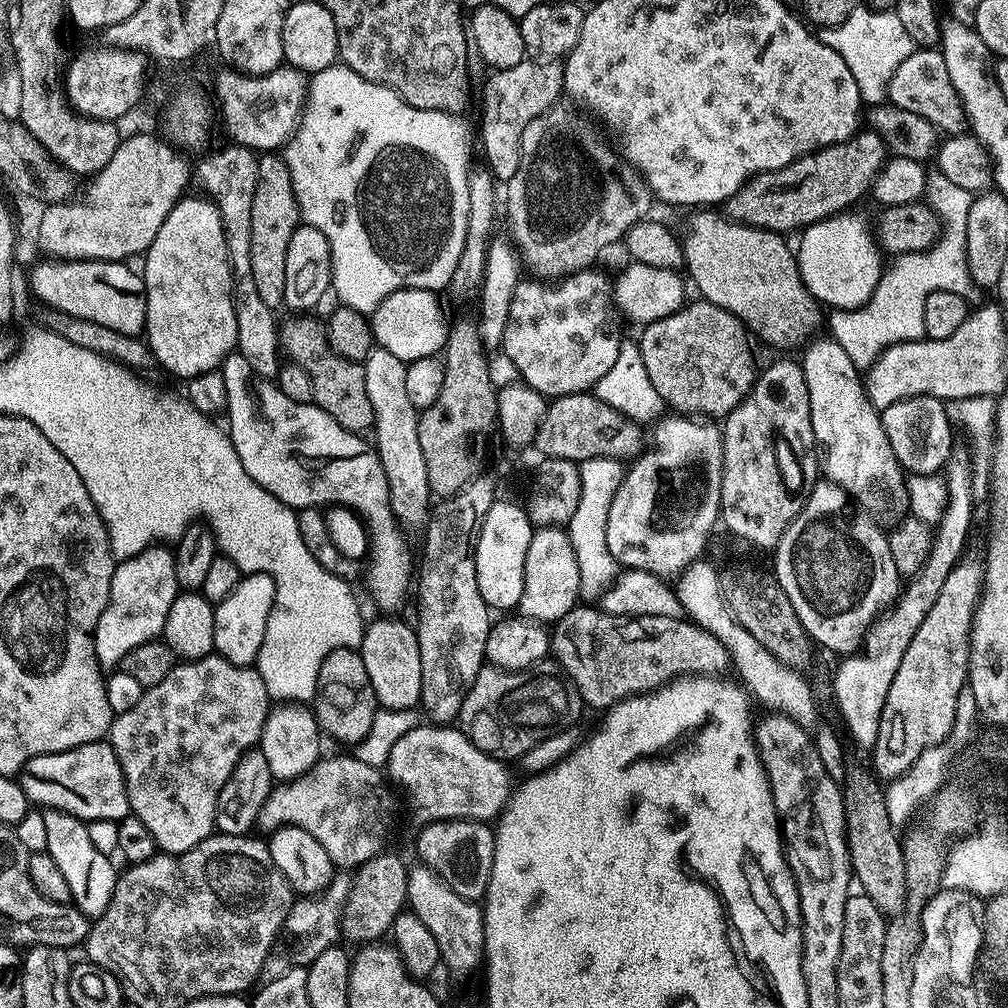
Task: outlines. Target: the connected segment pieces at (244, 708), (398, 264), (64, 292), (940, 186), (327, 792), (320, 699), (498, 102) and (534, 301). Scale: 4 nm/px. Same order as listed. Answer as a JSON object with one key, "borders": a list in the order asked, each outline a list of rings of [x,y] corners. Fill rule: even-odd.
{"borders":[[[[213,654],[203,656],[200,660],[177,663],[176,667],[170,670],[170,674],[166,674],[166,678],[162,678],[162,682],[158,682],[158,686],[144,689],[142,698],[138,698],[138,702],[133,708],[119,713],[113,719],[110,729],[110,743],[124,775],[128,807],[131,815],[137,816],[142,822],[142,826],[146,826],[146,830],[150,830],[157,849],[161,853],[175,854],[185,852],[194,846],[198,846],[198,842],[202,842],[207,836],[213,835],[216,826],[218,794],[222,790],[222,786],[226,786],[226,778],[230,778],[230,774],[234,770],[234,766],[241,754],[248,751],[259,741],[260,731],[264,729],[264,719],[268,717],[269,711],[270,697],[266,690],[266,682],[262,682],[262,674],[256,671],[255,667],[232,664],[226,658]]],[[[343,62],[331,64],[326,70],[311,73],[306,84],[304,110],[291,140],[284,145],[282,155],[290,170],[290,182],[294,186],[294,198],[300,207],[301,221],[314,230],[326,234],[332,251],[332,286],[337,301],[341,305],[363,313],[371,314],[390,294],[401,288],[424,288],[439,293],[440,288],[447,289],[452,282],[458,258],[462,258],[462,246],[466,242],[466,226],[470,214],[470,186],[468,185],[468,132],[464,124],[455,115],[434,110],[418,110],[410,106],[393,88],[370,82],[362,78],[355,70]],[[364,184],[364,208],[360,205],[360,187]]],[[[54,262],[40,264],[32,272],[32,292],[44,305],[74,315],[76,318],[90,319],[101,326],[112,327],[118,334],[139,337],[144,332],[144,282],[132,272],[124,262]]],[[[939,170],[927,173],[927,184],[923,195],[926,203],[936,215],[940,223],[940,233],[932,247],[924,252],[907,252],[904,256],[895,257],[892,265],[885,267],[880,274],[876,289],[873,290],[869,300],[860,308],[850,310],[833,309],[830,316],[831,337],[836,340],[854,362],[857,370],[867,370],[890,346],[910,342],[911,340],[923,340],[924,315],[926,314],[926,298],[935,292],[953,292],[962,297],[969,295],[968,291],[974,288],[970,270],[967,268],[967,242],[966,220],[969,217],[973,193],[962,190],[962,186],[954,186],[950,178],[946,178]]],[[[352,754],[327,756],[317,760],[309,772],[303,772],[301,776],[295,776],[292,780],[277,783],[260,810],[258,824],[259,827],[260,825],[264,827],[265,833],[268,834],[278,828],[287,827],[306,830],[314,834],[318,842],[322,842],[322,850],[330,854],[332,863],[337,869],[355,870],[370,858],[379,856],[385,851],[387,844],[384,843],[387,842],[388,831],[392,828],[392,796],[388,793],[389,785],[379,767],[367,765]]],[[[335,648],[318,670],[314,711],[321,733],[355,746],[369,733],[377,709],[376,695],[366,674],[366,662],[362,662],[359,651],[355,648]]],[[[525,58],[518,66],[501,68],[491,73],[492,77],[484,84],[484,105],[480,108],[480,144],[484,147],[484,160],[487,171],[497,181],[506,182],[514,178],[514,170],[518,170],[520,147],[522,146],[522,130],[534,122],[534,118],[549,111],[556,99],[561,99],[564,90],[564,66],[560,62],[541,62]]],[[[596,271],[576,272],[553,286],[547,286],[535,278],[522,278],[514,290],[502,351],[508,355],[510,362],[514,362],[514,366],[518,366],[520,380],[541,392],[545,398],[595,389],[599,379],[618,359],[622,341],[622,316],[613,301],[613,281],[608,281],[602,273]]]]}

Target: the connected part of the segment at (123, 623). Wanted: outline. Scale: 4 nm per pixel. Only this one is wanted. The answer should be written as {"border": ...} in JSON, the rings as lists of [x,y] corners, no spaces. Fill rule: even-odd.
{"border":[[[153,546],[128,560],[119,561],[110,582],[110,598],[96,627],[96,657],[101,669],[112,670],[134,646],[157,639],[166,626],[166,614],[178,595],[175,555],[167,547]]]}

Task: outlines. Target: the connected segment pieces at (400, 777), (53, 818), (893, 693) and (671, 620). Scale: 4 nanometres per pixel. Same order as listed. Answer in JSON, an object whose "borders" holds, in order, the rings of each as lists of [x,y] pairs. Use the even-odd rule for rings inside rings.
{"borders":[[[[419,726],[410,730],[408,734],[403,734],[402,738],[398,738],[398,742],[394,743],[394,748],[390,750],[388,763],[386,765],[387,775],[392,775],[391,783],[404,791],[404,796],[408,799],[408,804],[412,807],[412,820],[416,826],[423,826],[425,824],[433,824],[435,820],[482,820],[485,822],[492,822],[499,817],[503,812],[505,804],[508,802],[510,795],[510,787],[508,788],[508,772],[503,763],[497,760],[495,756],[488,756],[482,750],[478,750],[478,746],[474,746],[471,740],[460,731],[456,726]]],[[[55,810],[45,811],[43,815],[46,824],[47,852],[50,858],[54,858],[54,862],[58,862],[58,867],[70,885],[72,904],[86,917],[103,916],[106,906],[110,906],[118,872],[111,866],[108,856],[102,854],[91,842],[85,821]]],[[[967,562],[957,564],[950,570],[946,582],[942,582],[942,594],[938,594],[938,602],[930,606],[926,622],[918,626],[918,634],[914,634],[902,658],[902,666],[898,666],[898,674],[894,674],[894,682],[890,682],[890,694],[886,694],[876,746],[870,752],[871,767],[881,781],[889,782],[898,778],[904,771],[910,770],[911,764],[923,750],[943,745],[944,739],[952,736],[959,690],[968,678],[968,635],[972,632],[972,614],[980,598],[981,587],[982,572],[977,565],[975,568]]],[[[583,606],[571,608],[564,617],[555,621],[554,627],[550,632],[551,655],[554,657],[556,663],[560,665],[560,669],[568,675],[568,679],[572,681],[572,684],[578,690],[581,701],[587,707],[589,704],[592,708],[600,708],[599,710],[613,708],[621,700],[627,700],[629,696],[638,696],[641,692],[650,692],[652,689],[658,688],[660,685],[685,674],[724,674],[727,673],[724,671],[729,671],[729,654],[723,648],[722,642],[714,634],[708,632],[706,629],[700,628],[699,625],[693,623],[688,618],[678,616],[615,616],[614,614],[601,610],[599,607],[596,608],[583,608]]]]}

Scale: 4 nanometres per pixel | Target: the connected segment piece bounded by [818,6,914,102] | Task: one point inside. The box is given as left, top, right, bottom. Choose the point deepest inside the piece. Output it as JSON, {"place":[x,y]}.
{"place":[873,44]}

